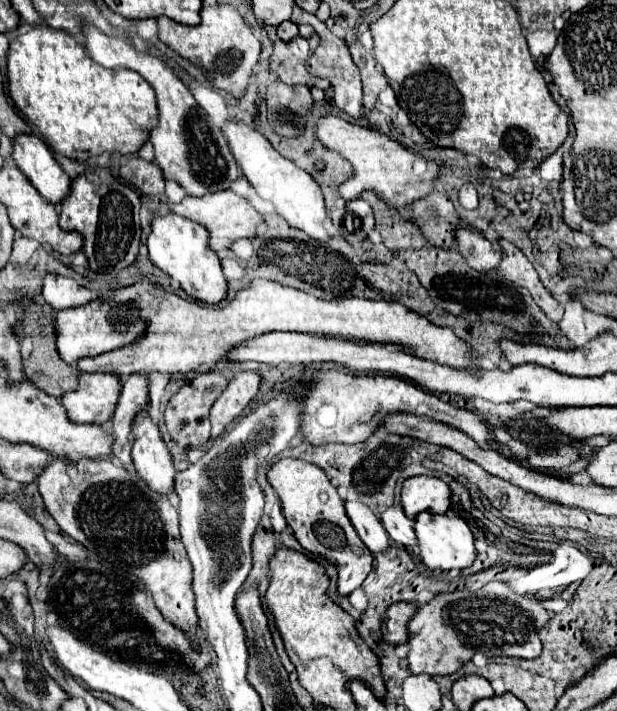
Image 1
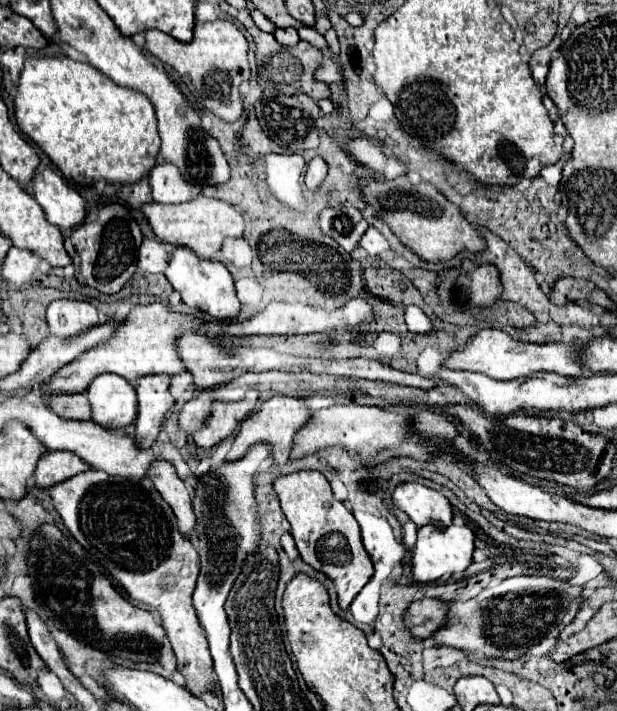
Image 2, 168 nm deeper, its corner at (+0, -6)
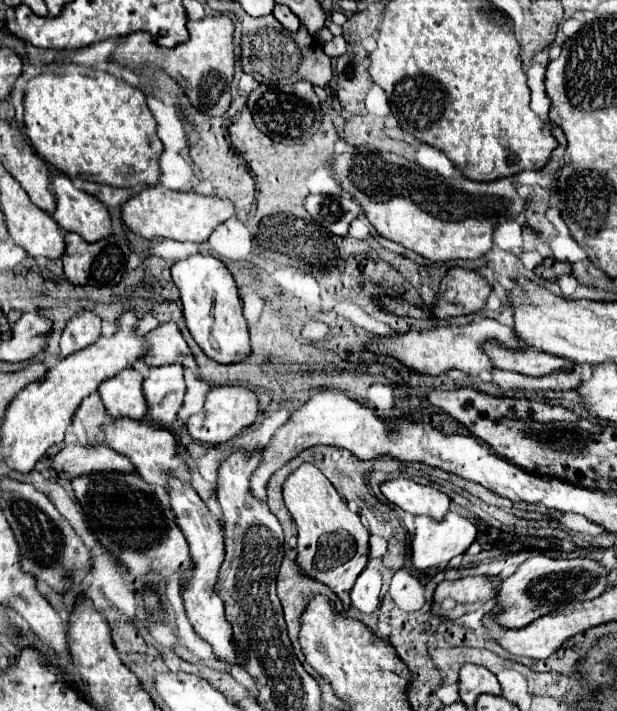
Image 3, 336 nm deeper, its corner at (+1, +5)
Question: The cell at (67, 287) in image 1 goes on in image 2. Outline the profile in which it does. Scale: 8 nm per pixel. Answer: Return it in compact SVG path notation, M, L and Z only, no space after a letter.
M66 299L50 303L46 317L48 317L50 333L62 341L74 339L80 333L102 323L92 303L66 301Z

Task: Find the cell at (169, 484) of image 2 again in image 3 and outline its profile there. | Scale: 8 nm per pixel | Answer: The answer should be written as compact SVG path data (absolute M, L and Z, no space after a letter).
M169 476L167 480L169 486L169 500L171 500L171 508L177 516L177 524L183 532L183 536L187 538L189 544L189 552L193 556L193 572L187 580L185 592L183 592L183 602L185 602L185 610L187 610L187 618L193 624L195 632L207 640L215 654L225 660L225 662L237 662L237 656L233 656L233 632L229 628L229 622L225 620L225 610L223 610L223 600L217 596L215 592L215 582L217 582L217 572L221 568L223 562L223 532L221 526L217 522L217 518L207 510L207 506L203 504L203 500L197 496L197 492L191 488L191 484L181 482L177 476Z

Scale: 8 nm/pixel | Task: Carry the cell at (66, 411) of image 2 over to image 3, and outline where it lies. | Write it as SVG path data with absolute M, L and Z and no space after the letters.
M93 392L75 410L71 426L73 426L73 432L81 444L95 444L95 442L103 440L101 424L105 424L105 420L111 420L111 418L105 412L99 394Z

